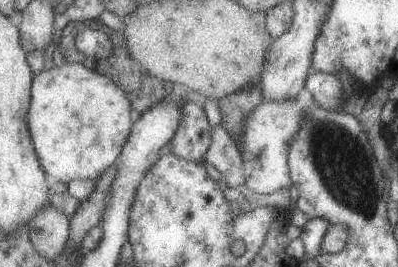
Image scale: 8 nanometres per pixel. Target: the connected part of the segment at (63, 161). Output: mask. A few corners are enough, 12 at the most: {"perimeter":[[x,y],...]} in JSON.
{"perimeter":[[58,61],[30,133],[51,181],[97,180],[136,120],[122,84]]}

